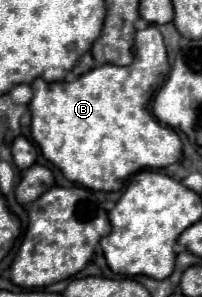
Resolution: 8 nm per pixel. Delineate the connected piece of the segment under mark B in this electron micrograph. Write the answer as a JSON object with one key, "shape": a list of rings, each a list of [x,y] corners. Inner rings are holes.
{"shape":[[[148,26],[144,30],[136,32],[134,38],[136,46],[136,58],[130,66],[112,66],[102,64],[86,74],[82,74],[74,82],[44,82],[34,80],[32,90],[34,98],[30,102],[30,134],[32,140],[40,146],[42,156],[52,162],[56,168],[62,170],[64,178],[80,184],[88,190],[104,190],[104,192],[116,192],[124,186],[124,182],[146,168],[164,168],[168,164],[174,164],[182,156],[182,142],[178,134],[172,128],[162,126],[152,114],[150,114],[150,100],[156,90],[156,84],[160,86],[168,74],[168,58],[162,34],[156,26]]]}

